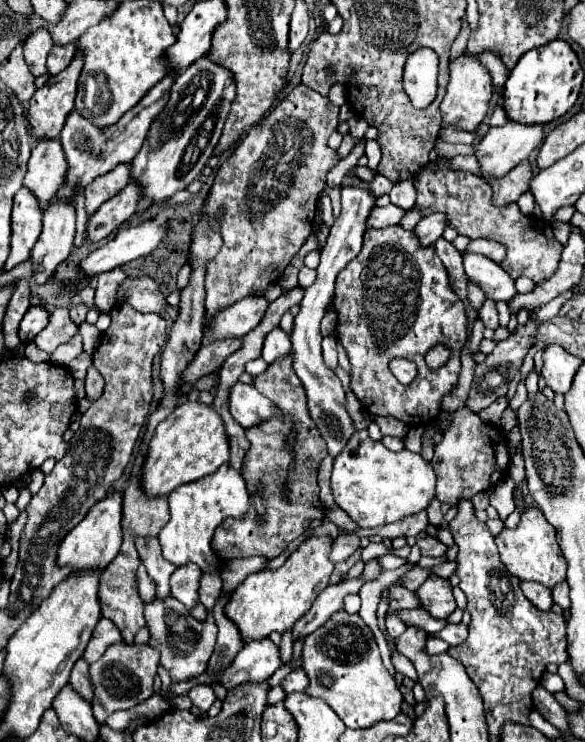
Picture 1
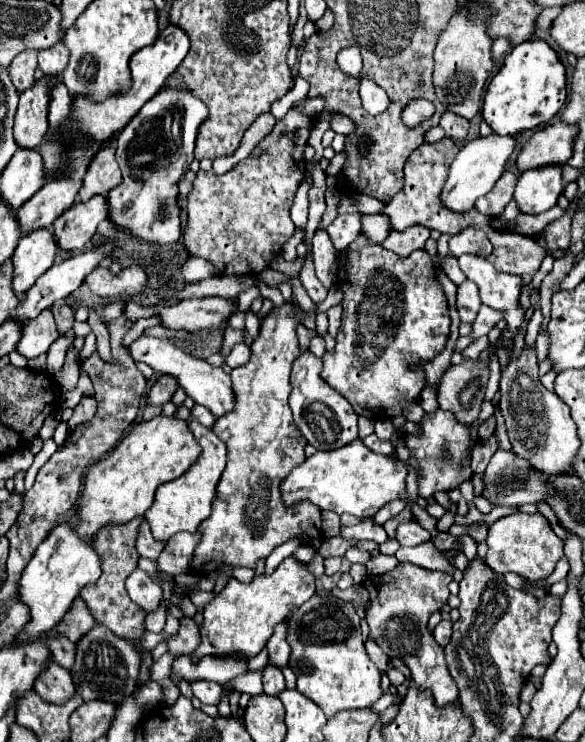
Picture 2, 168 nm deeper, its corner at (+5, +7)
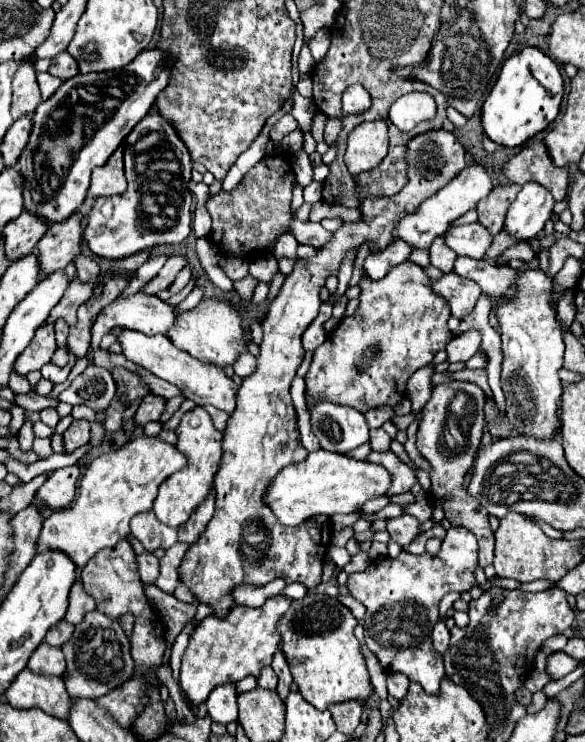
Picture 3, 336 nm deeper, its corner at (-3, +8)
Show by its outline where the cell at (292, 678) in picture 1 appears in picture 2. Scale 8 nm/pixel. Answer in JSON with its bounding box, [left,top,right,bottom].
[263,665,285,695]

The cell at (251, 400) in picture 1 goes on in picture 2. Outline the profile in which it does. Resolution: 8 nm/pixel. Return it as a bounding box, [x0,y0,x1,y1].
[129,335,235,417]

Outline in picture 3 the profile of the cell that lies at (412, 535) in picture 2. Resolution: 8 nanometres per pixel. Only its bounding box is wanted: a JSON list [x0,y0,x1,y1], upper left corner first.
[387,514,419,546]

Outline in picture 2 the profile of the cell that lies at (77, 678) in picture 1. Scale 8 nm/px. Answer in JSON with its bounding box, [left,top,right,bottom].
[49,637,75,669]

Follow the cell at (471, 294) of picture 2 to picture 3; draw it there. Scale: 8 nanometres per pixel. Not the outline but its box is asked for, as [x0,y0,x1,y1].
[431,272,481,320]

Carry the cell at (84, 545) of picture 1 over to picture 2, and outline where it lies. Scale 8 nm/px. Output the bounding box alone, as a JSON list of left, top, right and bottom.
[17,521,101,641]

